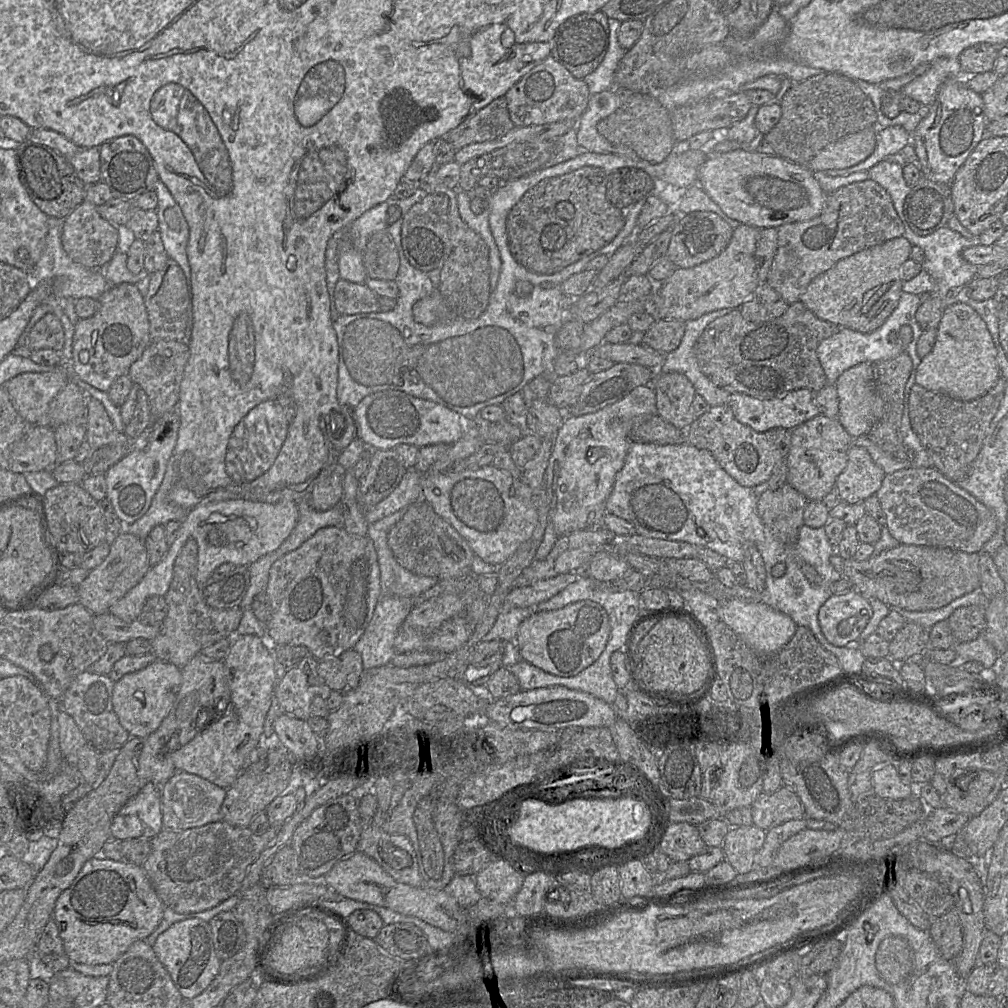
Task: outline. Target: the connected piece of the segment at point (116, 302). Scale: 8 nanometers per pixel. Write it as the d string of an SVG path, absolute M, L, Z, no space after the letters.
M135 284L112 286L97 300L97 312L90 318L79 320L75 326L71 370L82 381L108 392L118 377L127 375L131 364L141 356L152 340L144 296Z

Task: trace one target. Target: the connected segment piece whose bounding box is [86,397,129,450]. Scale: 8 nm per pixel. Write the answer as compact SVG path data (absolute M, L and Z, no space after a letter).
M88 397L86 411L86 441L93 450L113 444L128 444L128 437L113 426L104 406Z

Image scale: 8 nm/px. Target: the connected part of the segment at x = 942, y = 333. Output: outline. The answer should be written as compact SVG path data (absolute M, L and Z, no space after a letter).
M965 303L946 307L933 349L922 358L917 369L916 384L935 393L970 402L987 394L999 377L997 350L981 316Z

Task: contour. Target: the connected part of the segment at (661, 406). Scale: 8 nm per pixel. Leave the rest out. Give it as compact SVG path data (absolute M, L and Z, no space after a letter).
M661 373L654 378L656 414L677 429L686 431L695 420L692 402L696 396L694 386L681 373Z

